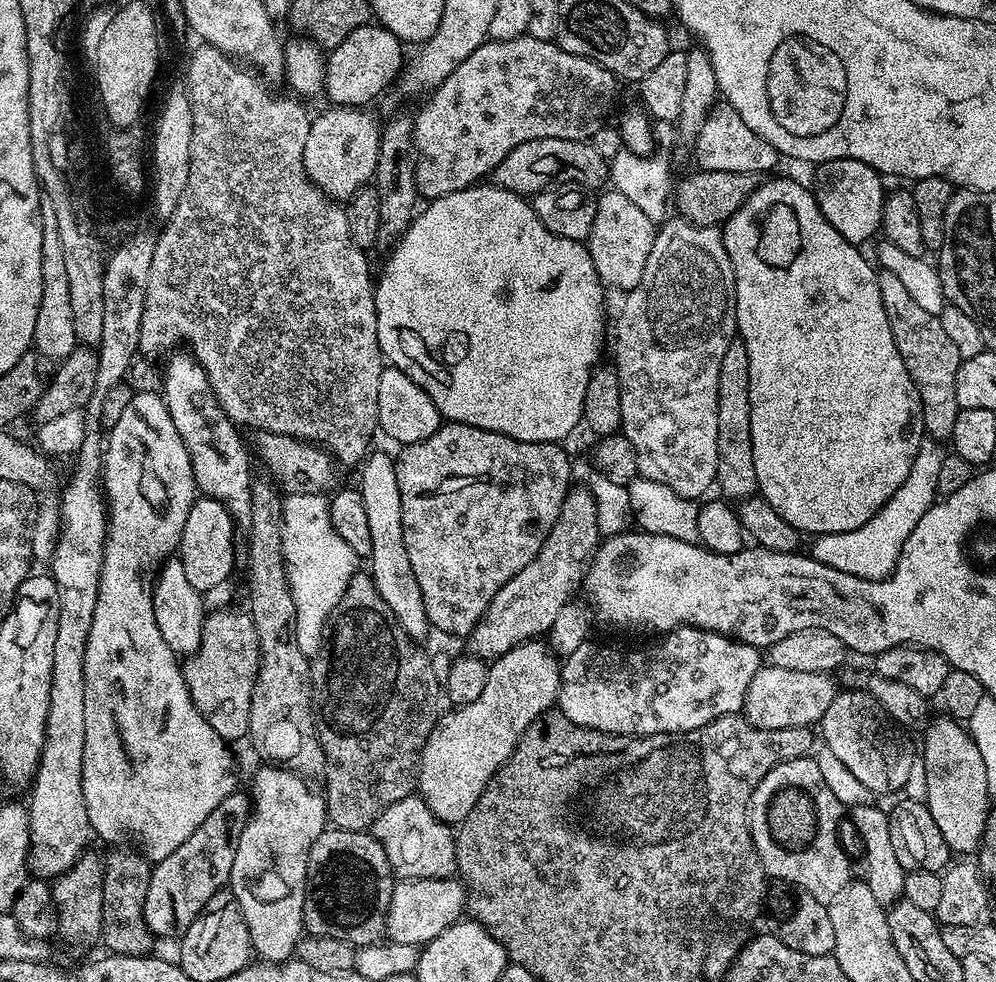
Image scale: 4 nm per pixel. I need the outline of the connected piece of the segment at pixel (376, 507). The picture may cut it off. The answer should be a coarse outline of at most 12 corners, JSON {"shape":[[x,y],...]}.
{"shape":[[375,452],[358,481],[370,575],[410,639],[430,632],[402,538],[396,462]]}

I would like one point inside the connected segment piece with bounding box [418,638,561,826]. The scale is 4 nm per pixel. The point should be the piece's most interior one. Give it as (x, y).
(467, 746)

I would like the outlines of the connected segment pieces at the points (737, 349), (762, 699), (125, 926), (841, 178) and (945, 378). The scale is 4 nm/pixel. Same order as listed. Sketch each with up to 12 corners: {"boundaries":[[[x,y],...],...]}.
{"boundaries":[[[737,338],[718,370],[715,487],[757,495],[750,357]],[[761,666],[742,715],[754,726],[816,726],[834,702],[827,672]],[[135,850],[104,856],[100,936],[109,953],[146,956],[153,865]],[[857,160],[826,165],[826,222],[864,246],[880,223],[881,173]],[[894,274],[878,290],[920,395],[924,431],[944,442],[960,407],[961,358],[934,314]]]}

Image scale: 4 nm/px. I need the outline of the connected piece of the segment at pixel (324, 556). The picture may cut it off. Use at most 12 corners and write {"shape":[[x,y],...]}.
{"shape":[[324,494],[280,513],[296,641],[320,653],[358,557]]}

